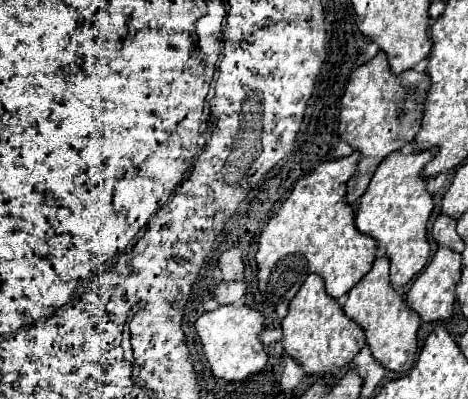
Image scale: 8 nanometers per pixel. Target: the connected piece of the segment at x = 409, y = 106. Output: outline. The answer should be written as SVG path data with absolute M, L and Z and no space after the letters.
M378 53L372 61L352 71L346 91L340 99L340 119L338 119L338 137L346 141L354 151L360 153L358 175L346 185L346 203L354 205L366 191L370 177L376 167L394 151L400 151L404 145L412 143L422 119L424 99L428 93L430 79L426 73L416 73L414 69L392 75L388 69L386 53Z

